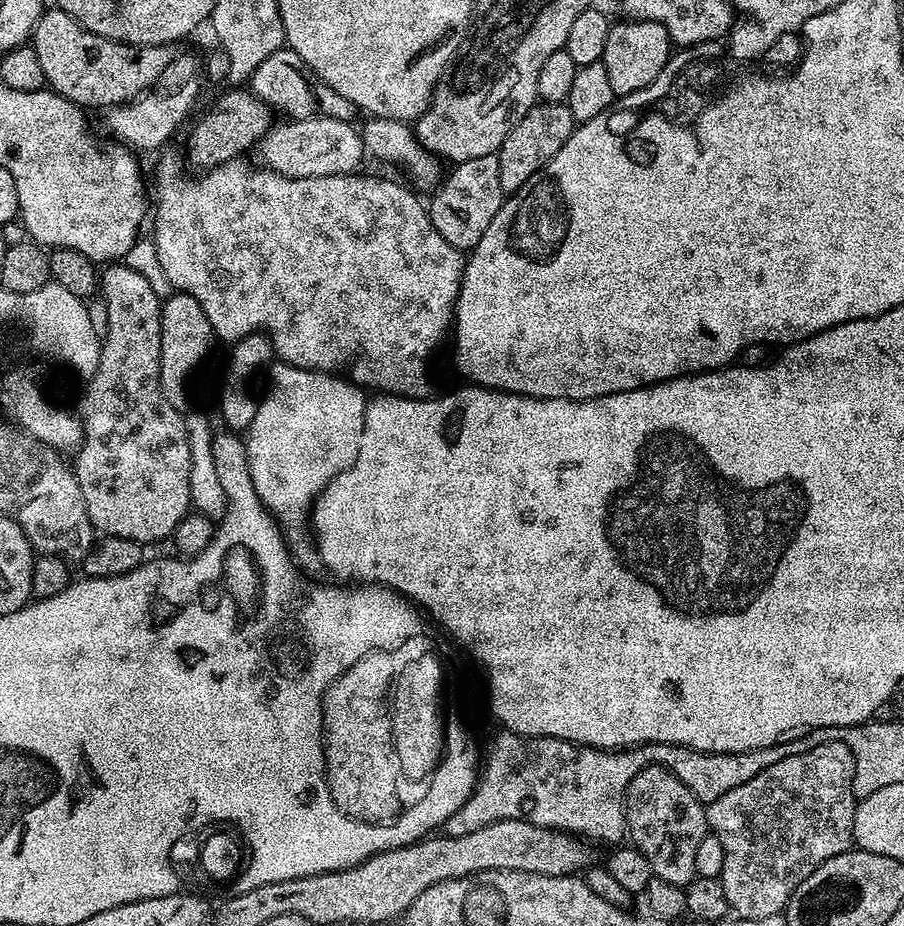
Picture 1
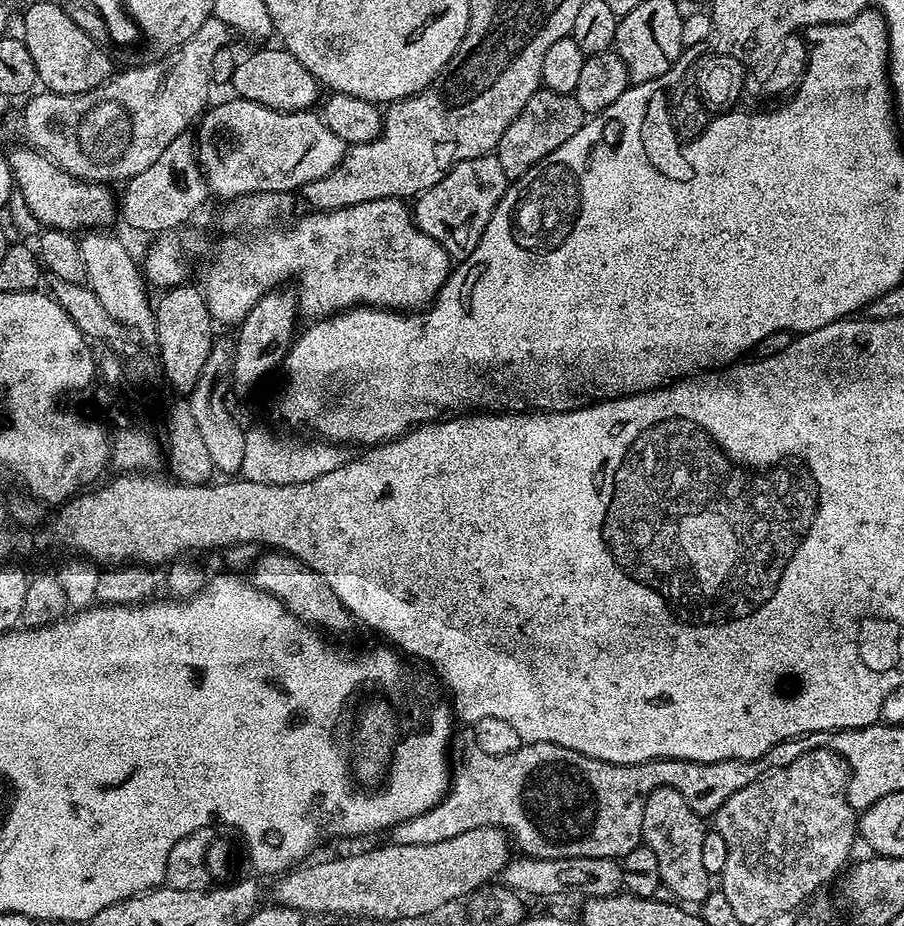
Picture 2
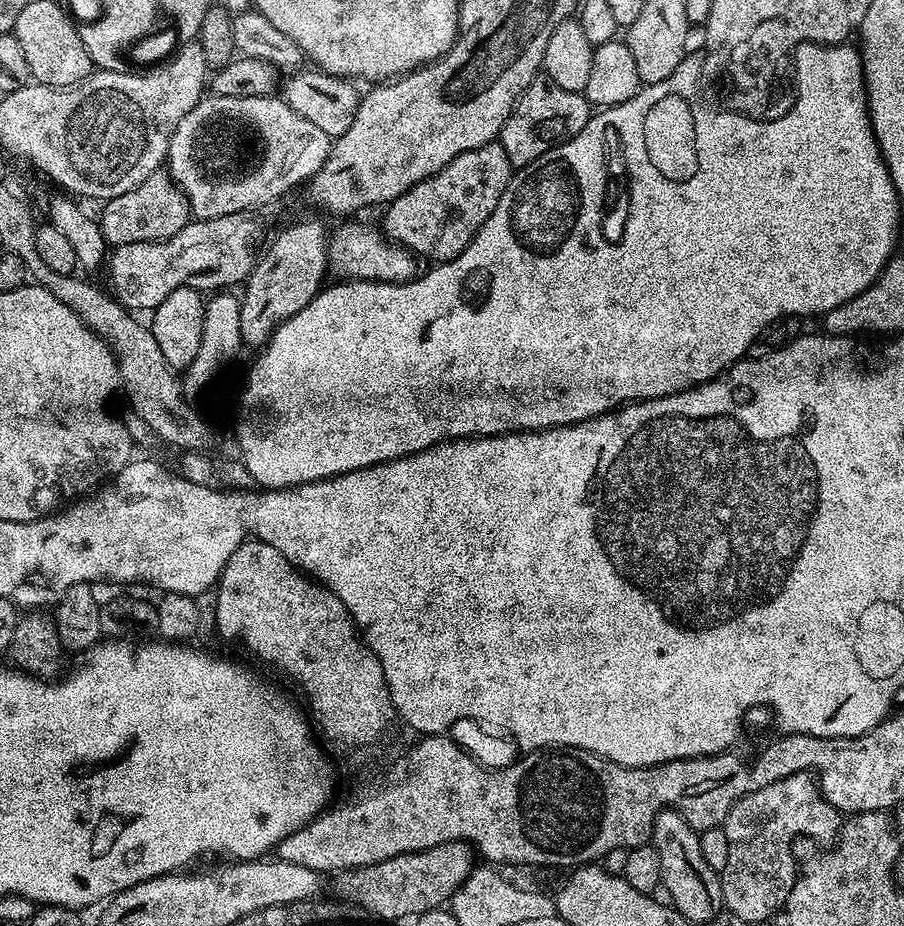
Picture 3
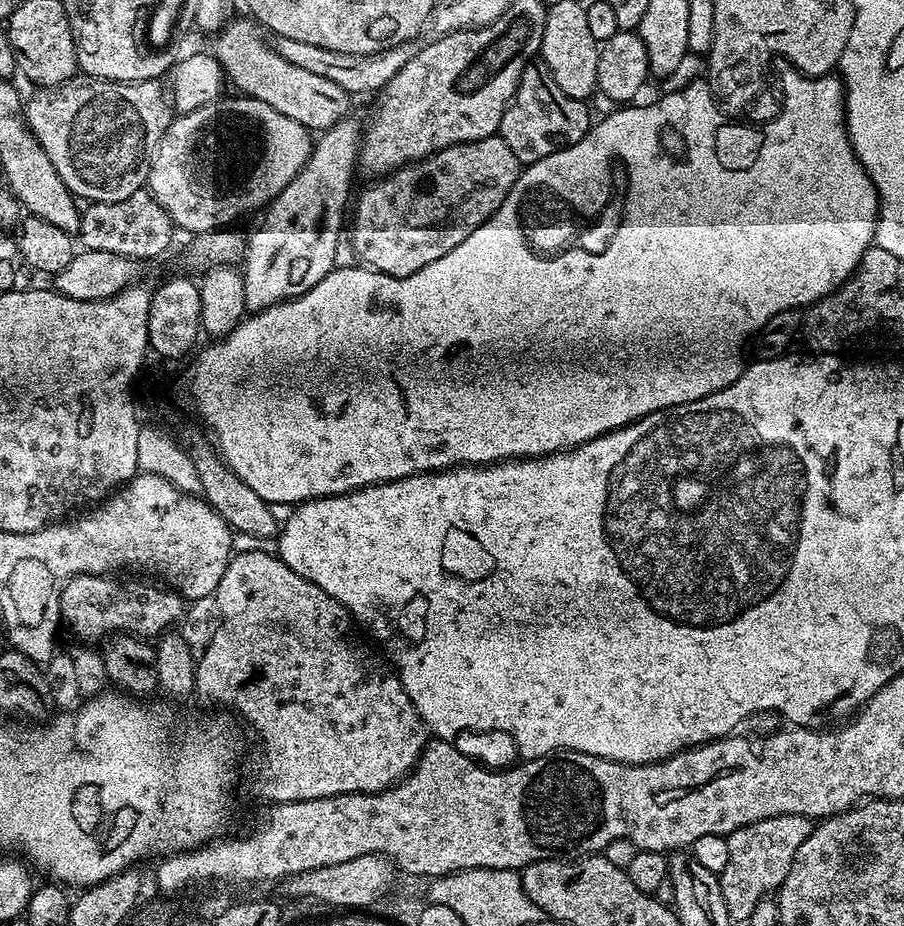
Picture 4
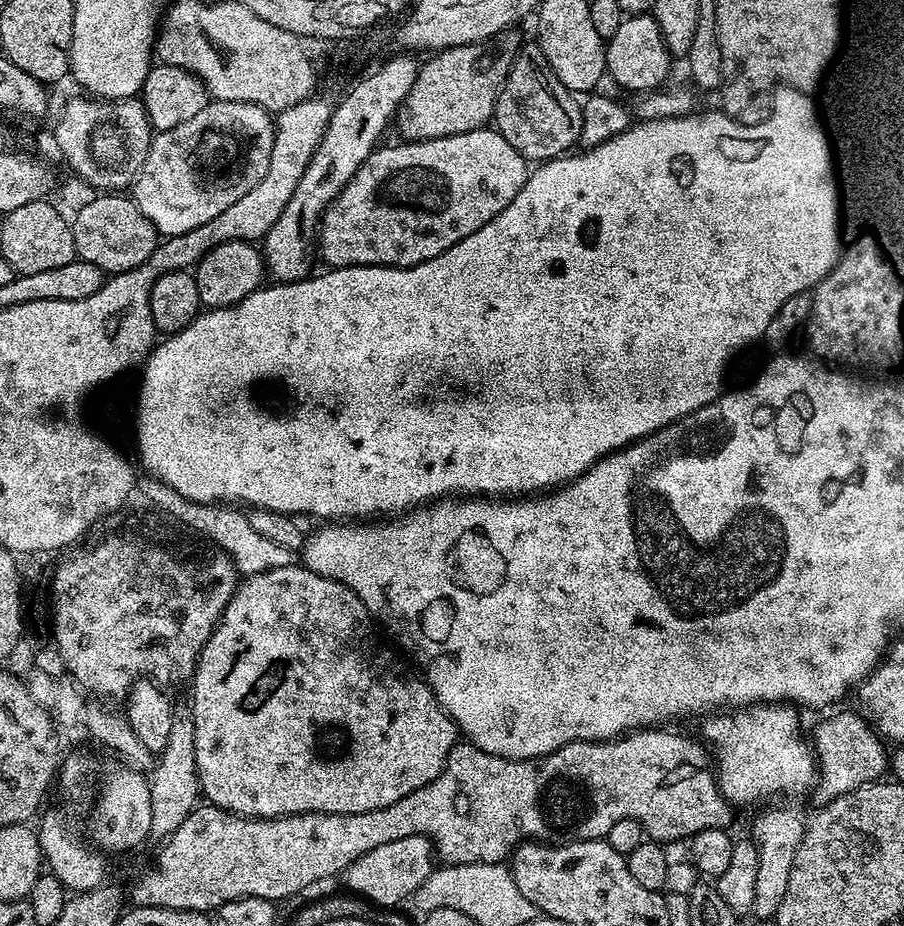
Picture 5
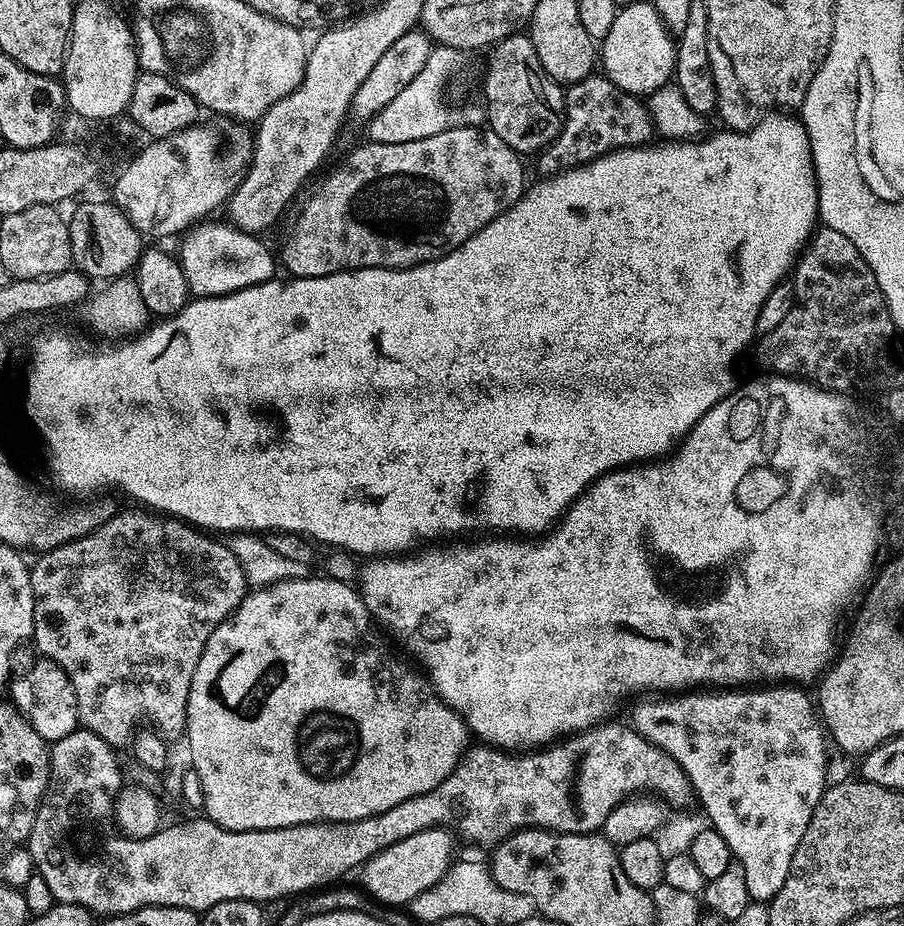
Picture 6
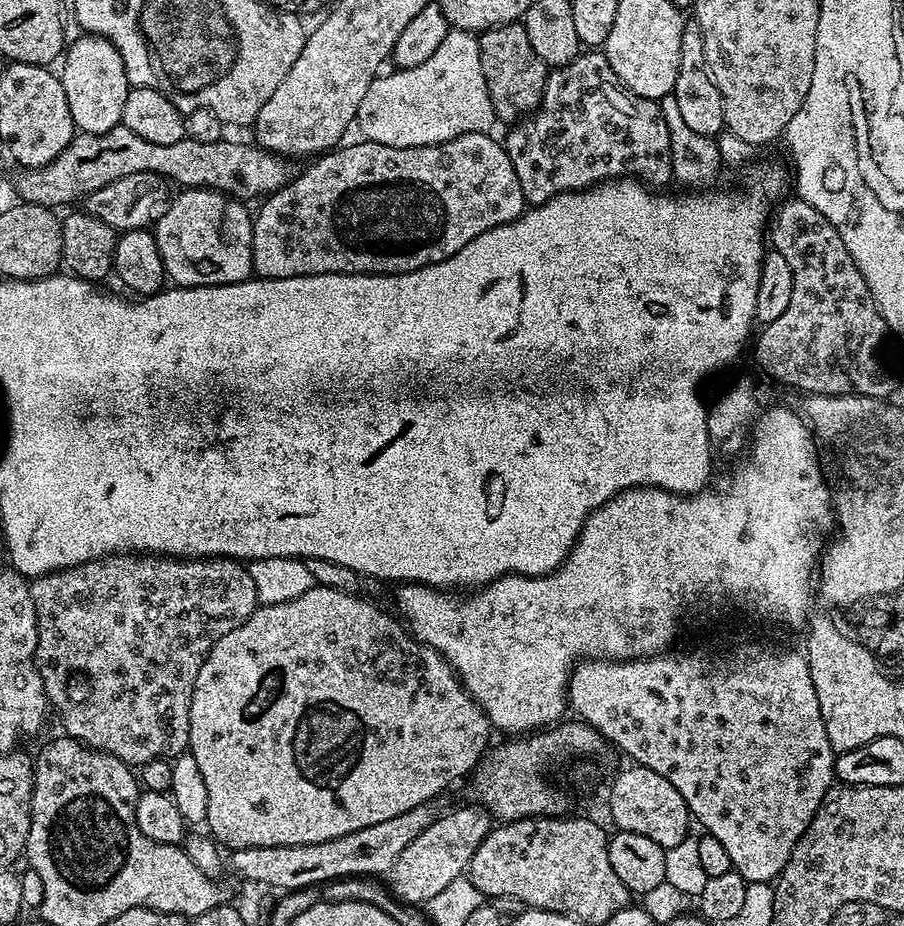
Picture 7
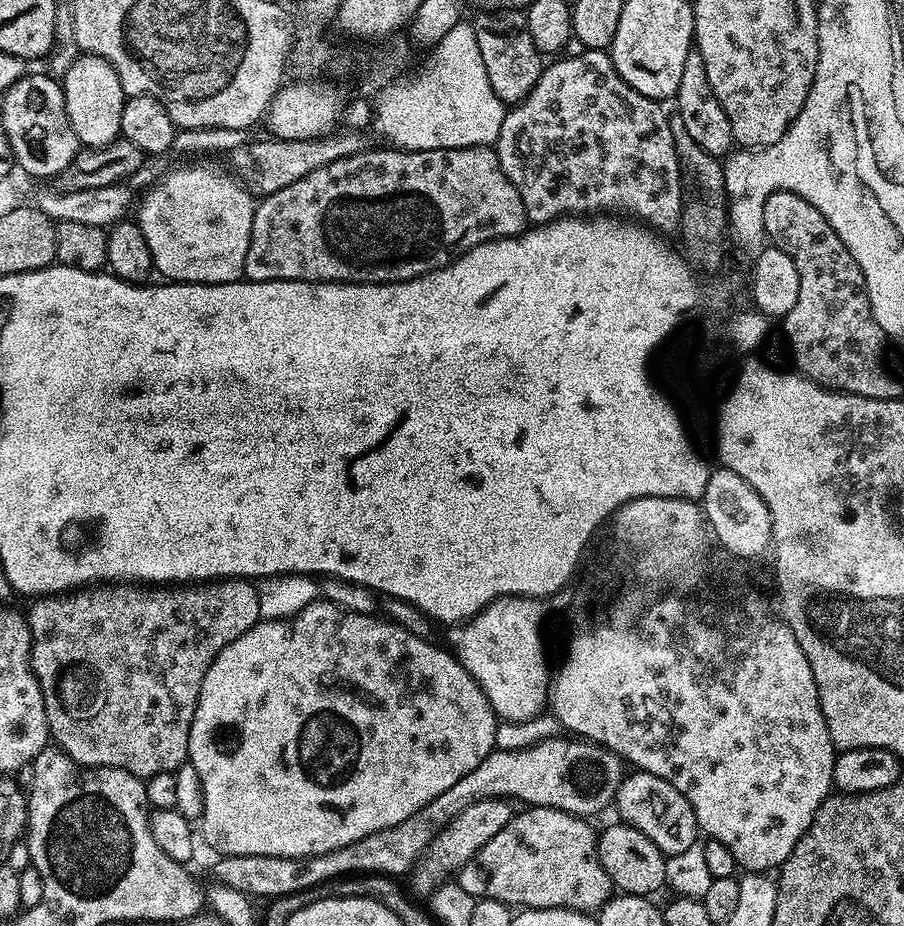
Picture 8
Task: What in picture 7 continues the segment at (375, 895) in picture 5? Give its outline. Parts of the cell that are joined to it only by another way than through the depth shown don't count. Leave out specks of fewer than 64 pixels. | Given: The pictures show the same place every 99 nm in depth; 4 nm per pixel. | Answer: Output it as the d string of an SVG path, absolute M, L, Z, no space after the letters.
M479 806L456 808L445 816L444 813L437 815L435 822L398 854L398 862L394 862L390 873L392 895L409 906L427 906L430 898L467 873L468 863L493 827L492 817Z

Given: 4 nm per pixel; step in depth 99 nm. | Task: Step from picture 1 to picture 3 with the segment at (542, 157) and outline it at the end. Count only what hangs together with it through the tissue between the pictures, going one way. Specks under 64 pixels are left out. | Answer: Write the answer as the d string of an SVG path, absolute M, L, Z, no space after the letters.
M538 74L526 86L510 118L504 123L498 143L506 150L506 158L510 158L513 169L523 170L528 164L533 164L542 154L559 144L565 144L574 138L586 126L586 122L594 115L593 105L579 92L562 90L548 76Z

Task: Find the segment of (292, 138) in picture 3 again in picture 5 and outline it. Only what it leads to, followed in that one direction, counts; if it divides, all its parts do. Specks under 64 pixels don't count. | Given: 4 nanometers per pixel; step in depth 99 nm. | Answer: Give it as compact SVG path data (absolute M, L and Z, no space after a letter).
M212 100L182 126L153 135L144 164L130 185L130 198L161 237L186 234L218 218L222 210L258 186L270 164L275 133L268 109Z

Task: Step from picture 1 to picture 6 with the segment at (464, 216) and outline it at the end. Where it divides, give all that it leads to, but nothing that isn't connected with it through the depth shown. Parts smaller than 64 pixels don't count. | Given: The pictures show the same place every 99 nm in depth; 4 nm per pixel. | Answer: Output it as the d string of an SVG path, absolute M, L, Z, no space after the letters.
M465 126L443 130L440 134L434 134L433 137L420 138L418 141L395 143L394 145L375 144L365 142L361 148L356 148L316 189L312 192L312 197L304 204L304 209L296 216L296 221L288 228L288 237L280 244L278 248L278 260L288 271L287 275L292 278L301 276L325 276L335 272L352 272L355 268L412 268L415 264L425 264L431 260L442 258L450 254L462 242L466 242L482 226L486 226L494 218L501 216L508 208L513 208L520 197L526 191L524 184L524 164L521 153L515 152L498 134L494 134L491 128L481 126L481 128L472 128Z

